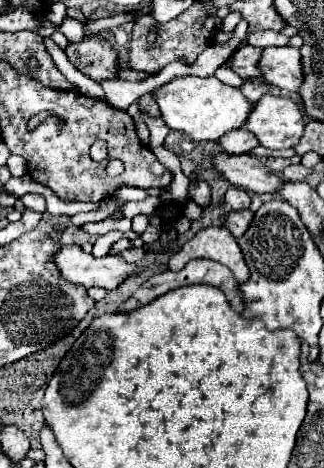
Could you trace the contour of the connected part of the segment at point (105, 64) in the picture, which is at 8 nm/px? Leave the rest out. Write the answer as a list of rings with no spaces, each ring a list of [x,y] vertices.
[[[98,35],[86,37],[82,43],[70,43],[66,55],[78,71],[98,83],[116,79],[116,51],[112,51],[110,43]]]

